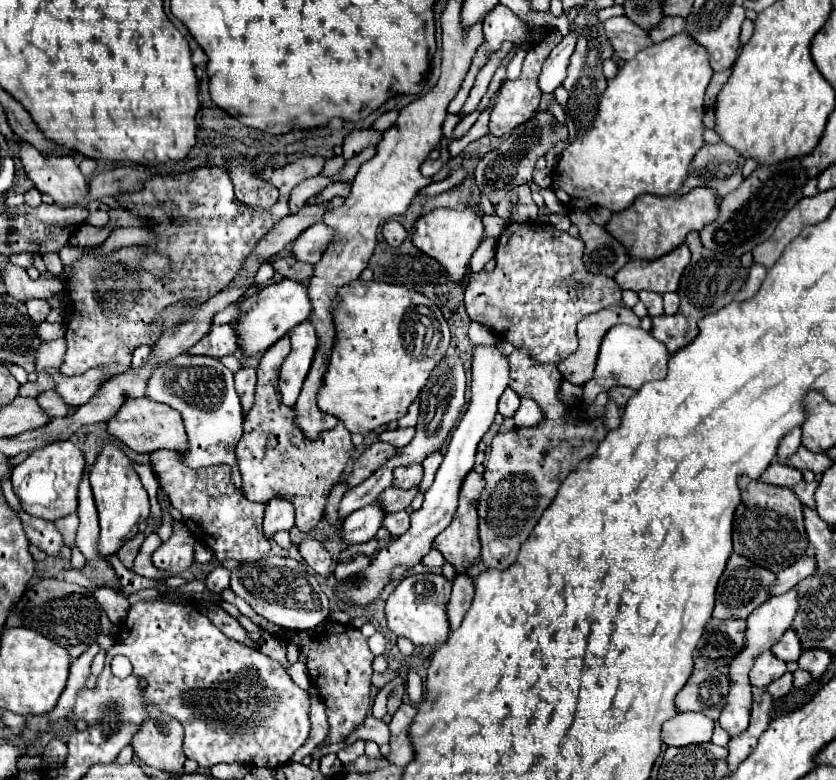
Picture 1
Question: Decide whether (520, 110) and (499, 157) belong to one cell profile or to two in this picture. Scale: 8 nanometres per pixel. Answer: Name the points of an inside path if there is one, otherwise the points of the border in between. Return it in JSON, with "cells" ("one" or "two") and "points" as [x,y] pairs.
{"cells":"two","points":[[508,136],[516,129],[516,126],[519,126],[520,124],[527,122],[532,117],[532,114],[535,113],[535,111],[538,109]]}

